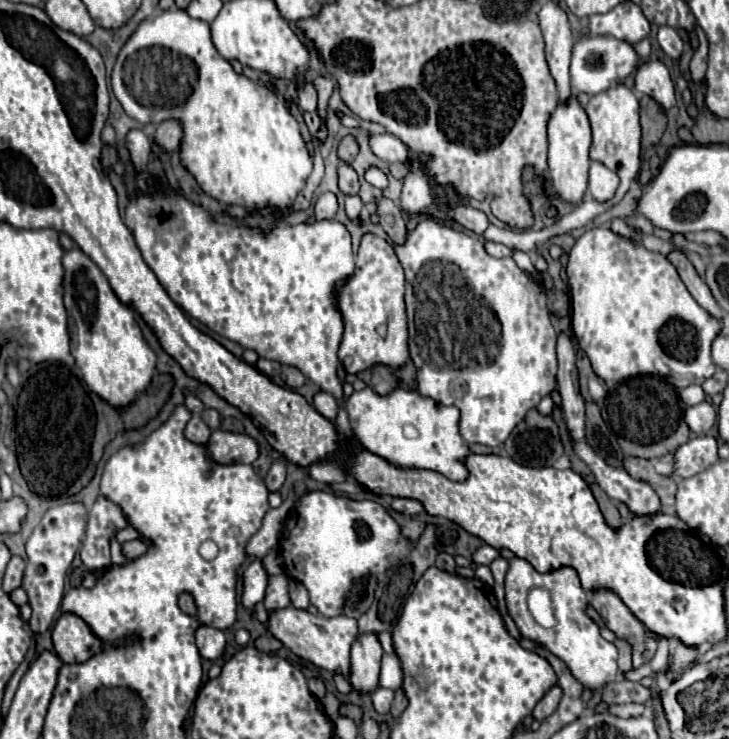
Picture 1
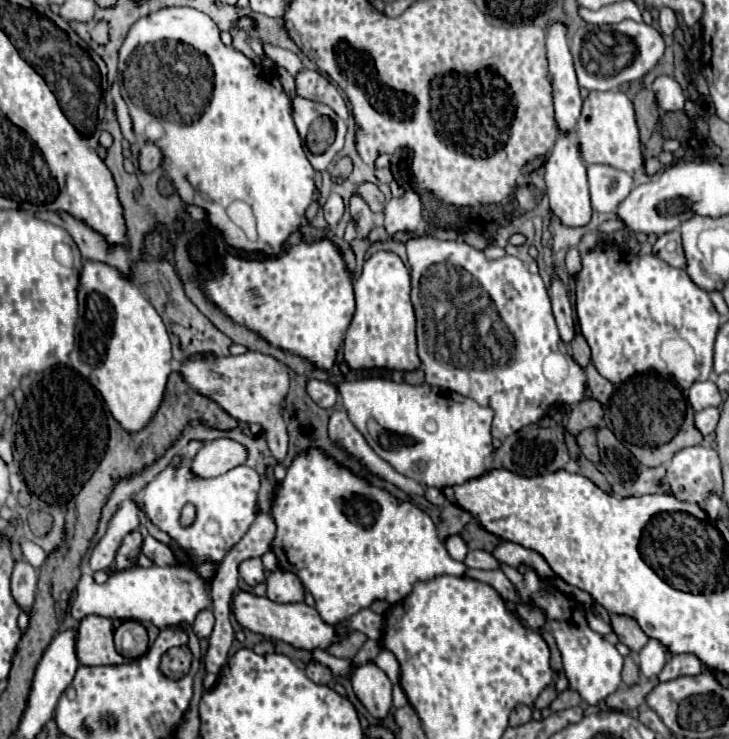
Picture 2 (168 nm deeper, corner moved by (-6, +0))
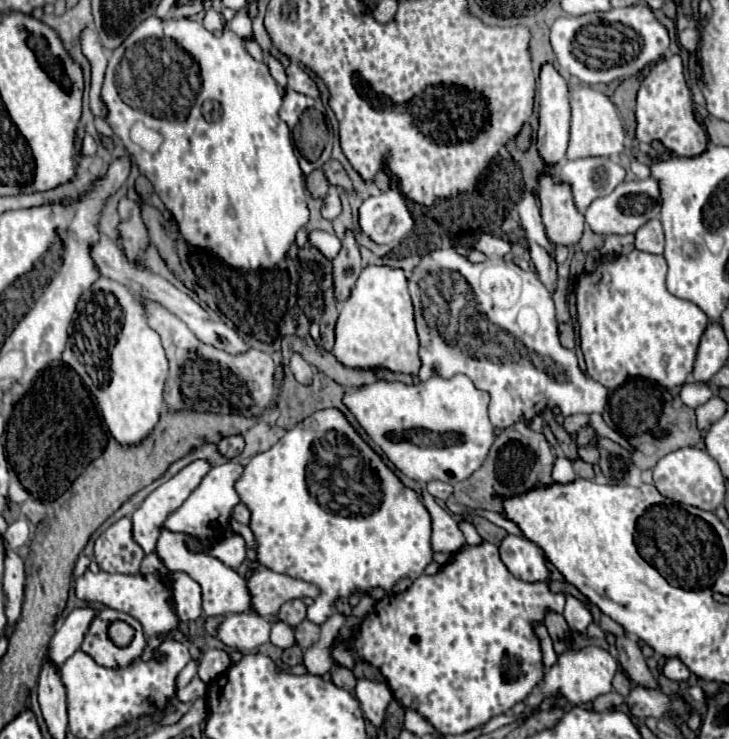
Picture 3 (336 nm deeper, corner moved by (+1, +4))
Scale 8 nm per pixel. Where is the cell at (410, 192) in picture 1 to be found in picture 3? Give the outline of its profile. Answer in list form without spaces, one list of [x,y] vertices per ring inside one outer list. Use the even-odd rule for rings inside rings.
[[[391,189],[361,203],[359,225],[371,241],[379,245],[393,245],[413,229],[413,219],[403,195],[397,189]]]

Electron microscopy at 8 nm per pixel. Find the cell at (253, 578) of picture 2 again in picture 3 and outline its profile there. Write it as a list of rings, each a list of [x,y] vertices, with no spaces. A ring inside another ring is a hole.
[[[231,535],[225,539],[219,539],[211,545],[209,555],[217,557],[219,561],[223,561],[229,567],[239,567],[245,561],[245,541],[241,535]]]

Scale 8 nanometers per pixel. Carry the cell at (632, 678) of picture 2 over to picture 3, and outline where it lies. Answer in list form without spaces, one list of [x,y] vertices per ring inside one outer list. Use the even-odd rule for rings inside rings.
[[[617,671],[615,679],[613,679],[613,691],[617,691],[619,695],[627,697],[629,691],[631,691],[631,681],[627,679],[627,675],[623,671]]]

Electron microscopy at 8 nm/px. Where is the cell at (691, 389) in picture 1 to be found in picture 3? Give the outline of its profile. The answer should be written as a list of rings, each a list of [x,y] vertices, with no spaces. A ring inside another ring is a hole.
[[[693,381],[693,383],[683,385],[683,389],[681,389],[681,401],[691,409],[697,409],[699,405],[707,403],[711,397],[713,397],[713,393],[705,383]]]

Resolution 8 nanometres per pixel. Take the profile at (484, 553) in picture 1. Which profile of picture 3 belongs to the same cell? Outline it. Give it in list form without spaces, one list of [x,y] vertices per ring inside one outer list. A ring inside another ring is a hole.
[[[507,535],[501,543],[501,561],[521,581],[549,581],[549,571],[545,567],[545,557],[541,555],[541,549],[525,539],[525,537],[515,537]]]

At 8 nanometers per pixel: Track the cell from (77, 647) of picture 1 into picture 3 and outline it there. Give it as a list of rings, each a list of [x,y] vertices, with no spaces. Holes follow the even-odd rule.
[[[103,609],[97,613],[95,621],[91,623],[81,649],[87,655],[91,655],[103,667],[111,667],[111,669],[127,667],[137,657],[141,657],[145,647],[147,647],[147,641],[145,641],[145,635],[143,634],[141,623],[137,619],[133,619],[131,615],[115,609]],[[113,621],[125,621],[135,629],[135,635],[133,635],[133,639],[127,647],[117,647],[109,639],[109,625]]]

